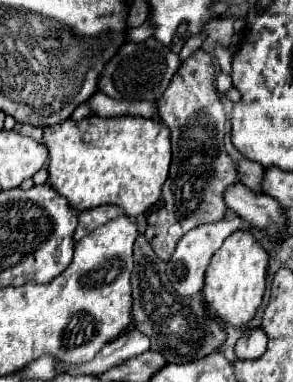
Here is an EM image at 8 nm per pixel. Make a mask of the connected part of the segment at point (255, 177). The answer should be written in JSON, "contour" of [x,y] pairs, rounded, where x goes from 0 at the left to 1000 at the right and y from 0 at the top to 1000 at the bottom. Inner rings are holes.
{"contour":[[[826,416],[805,427],[805,448],[812,448],[819,479],[833,479],[846,495],[887,505],[887,479],[901,463],[901,437],[887,427],[867,427],[853,416]]]}

